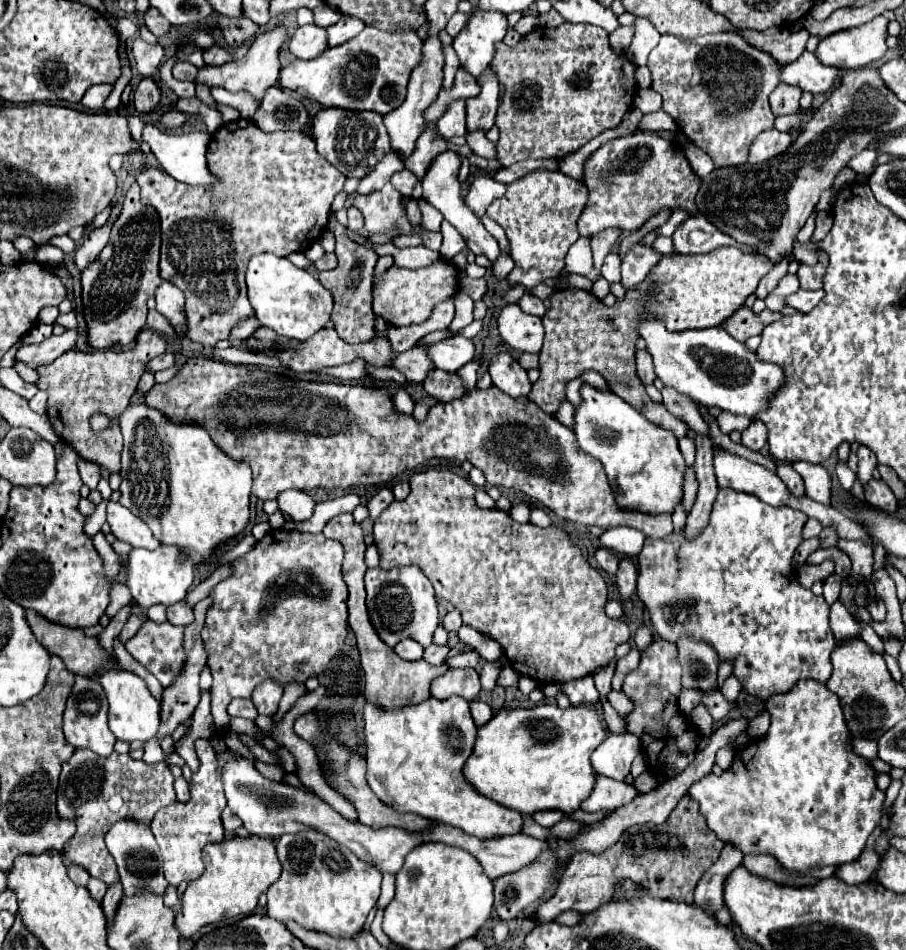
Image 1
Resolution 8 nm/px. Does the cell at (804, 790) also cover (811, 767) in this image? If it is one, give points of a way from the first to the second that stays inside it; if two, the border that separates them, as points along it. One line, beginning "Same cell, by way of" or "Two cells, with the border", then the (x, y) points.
Same cell, by way of (816, 777)

